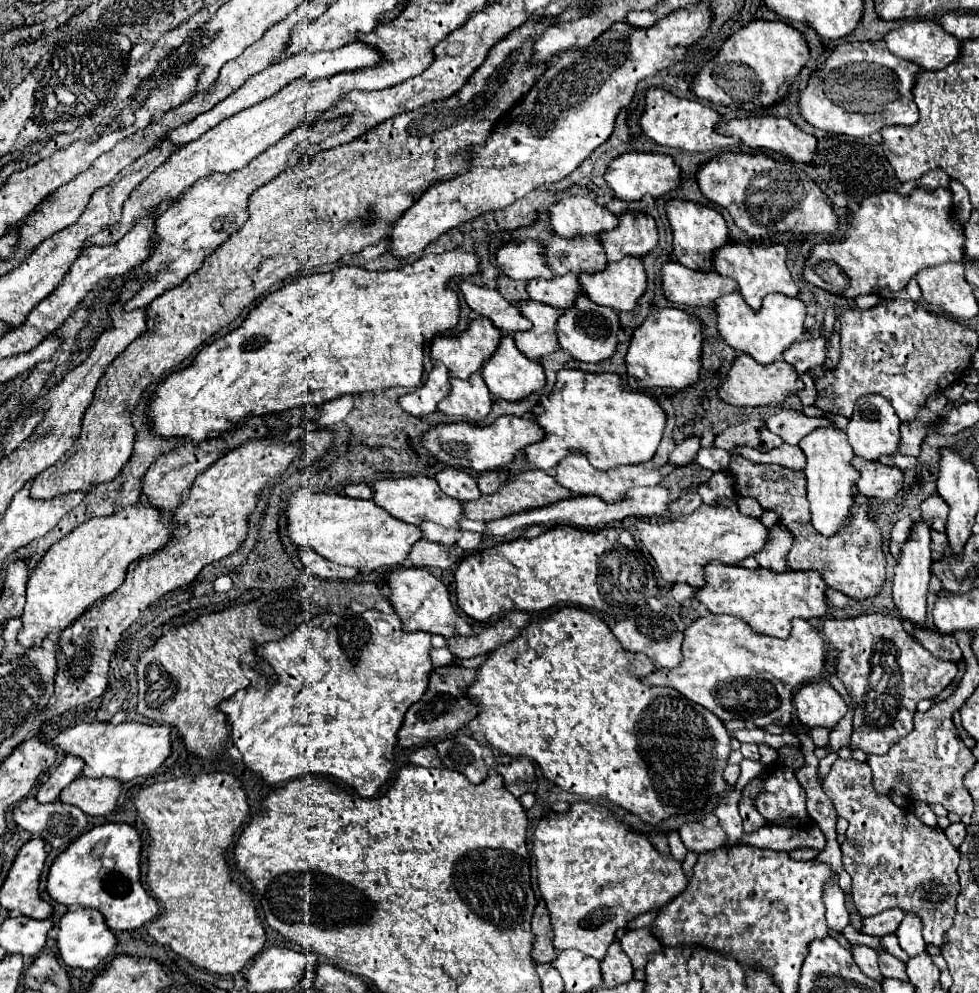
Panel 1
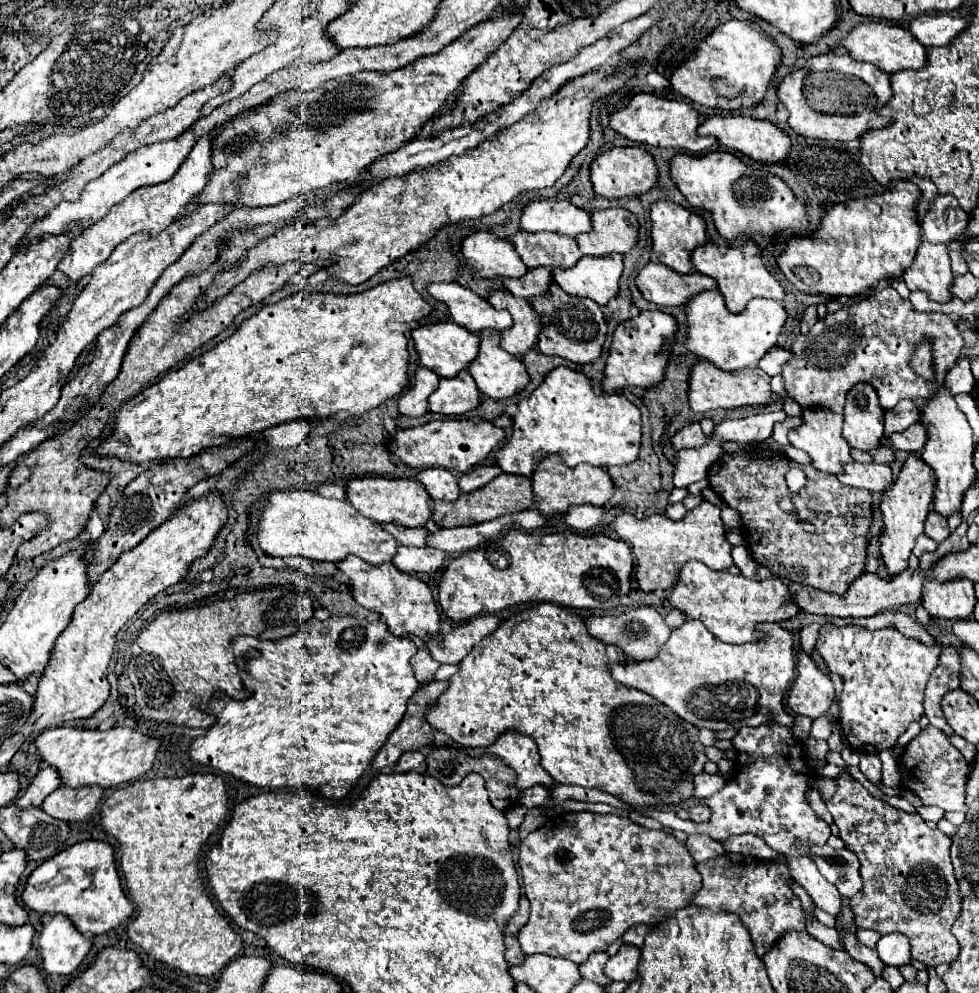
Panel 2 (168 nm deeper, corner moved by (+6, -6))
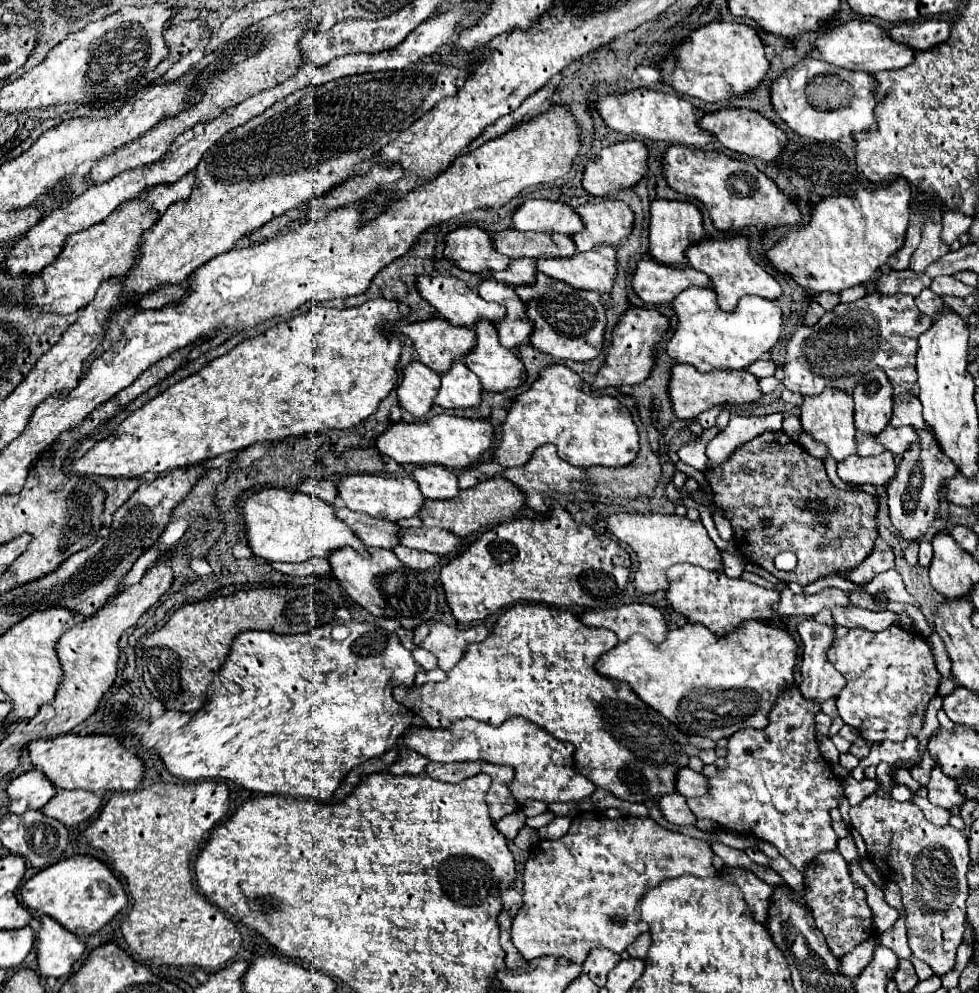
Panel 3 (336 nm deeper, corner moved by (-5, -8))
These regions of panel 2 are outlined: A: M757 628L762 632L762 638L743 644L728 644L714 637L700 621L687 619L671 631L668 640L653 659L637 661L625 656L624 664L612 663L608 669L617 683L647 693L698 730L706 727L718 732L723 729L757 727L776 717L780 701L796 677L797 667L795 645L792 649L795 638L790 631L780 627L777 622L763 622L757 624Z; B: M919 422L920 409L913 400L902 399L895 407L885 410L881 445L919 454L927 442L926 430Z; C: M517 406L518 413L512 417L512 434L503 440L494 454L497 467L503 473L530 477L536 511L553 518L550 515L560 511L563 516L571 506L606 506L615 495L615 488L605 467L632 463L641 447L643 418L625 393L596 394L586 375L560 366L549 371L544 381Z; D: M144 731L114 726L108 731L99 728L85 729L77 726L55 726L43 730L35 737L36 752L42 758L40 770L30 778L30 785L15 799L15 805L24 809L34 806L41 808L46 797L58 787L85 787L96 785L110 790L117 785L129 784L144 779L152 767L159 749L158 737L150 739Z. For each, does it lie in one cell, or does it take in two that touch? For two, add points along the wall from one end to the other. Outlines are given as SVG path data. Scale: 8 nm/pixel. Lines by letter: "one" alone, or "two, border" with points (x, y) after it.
A: one
B: two, border (918, 422), (913, 422), (901, 431), (884, 436)
C: two, border (604, 468), (589, 463), (567, 466), (555, 453), (548, 453), (535, 465), (530, 477)
D: two, border (43, 764), (51, 766), (55, 770), (61, 785)

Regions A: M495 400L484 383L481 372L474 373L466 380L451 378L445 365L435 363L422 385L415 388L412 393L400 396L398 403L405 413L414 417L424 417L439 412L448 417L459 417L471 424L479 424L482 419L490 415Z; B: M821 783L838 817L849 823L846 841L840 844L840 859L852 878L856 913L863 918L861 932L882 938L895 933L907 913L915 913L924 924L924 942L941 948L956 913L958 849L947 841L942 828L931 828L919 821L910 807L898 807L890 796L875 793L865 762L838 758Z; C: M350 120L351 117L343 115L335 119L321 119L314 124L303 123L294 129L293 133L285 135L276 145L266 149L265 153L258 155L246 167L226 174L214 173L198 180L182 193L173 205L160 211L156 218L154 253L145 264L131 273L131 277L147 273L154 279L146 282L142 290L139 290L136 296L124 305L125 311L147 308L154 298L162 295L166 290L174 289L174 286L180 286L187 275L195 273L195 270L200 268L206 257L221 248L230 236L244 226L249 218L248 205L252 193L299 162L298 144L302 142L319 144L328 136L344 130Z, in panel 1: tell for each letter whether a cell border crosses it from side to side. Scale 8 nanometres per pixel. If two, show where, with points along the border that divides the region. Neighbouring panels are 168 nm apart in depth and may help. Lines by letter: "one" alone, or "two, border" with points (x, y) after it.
A: two, border (451, 378), (449, 394), (437, 405), (439, 411)
B: two, border (906, 913), (899, 906), (894, 906), (863, 918)
C: one

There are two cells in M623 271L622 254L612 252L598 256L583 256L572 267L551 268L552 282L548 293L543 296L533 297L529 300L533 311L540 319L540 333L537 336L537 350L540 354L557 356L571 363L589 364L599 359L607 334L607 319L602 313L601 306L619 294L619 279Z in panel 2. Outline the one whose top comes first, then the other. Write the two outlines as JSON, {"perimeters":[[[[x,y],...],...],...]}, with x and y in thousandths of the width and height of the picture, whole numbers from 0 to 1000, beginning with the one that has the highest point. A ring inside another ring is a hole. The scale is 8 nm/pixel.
{"perimeters":[[[[625,254],[611,258],[596,258],[584,269],[563,270],[564,284],[578,293],[580,297],[597,299],[617,308],[632,296],[632,281],[636,273],[635,256]]],[[[563,284],[559,296],[544,299],[540,304],[553,325],[549,338],[552,356],[573,360],[589,367],[602,367],[612,362],[620,336],[620,321],[614,307],[605,301],[580,297],[566,284]]]]}

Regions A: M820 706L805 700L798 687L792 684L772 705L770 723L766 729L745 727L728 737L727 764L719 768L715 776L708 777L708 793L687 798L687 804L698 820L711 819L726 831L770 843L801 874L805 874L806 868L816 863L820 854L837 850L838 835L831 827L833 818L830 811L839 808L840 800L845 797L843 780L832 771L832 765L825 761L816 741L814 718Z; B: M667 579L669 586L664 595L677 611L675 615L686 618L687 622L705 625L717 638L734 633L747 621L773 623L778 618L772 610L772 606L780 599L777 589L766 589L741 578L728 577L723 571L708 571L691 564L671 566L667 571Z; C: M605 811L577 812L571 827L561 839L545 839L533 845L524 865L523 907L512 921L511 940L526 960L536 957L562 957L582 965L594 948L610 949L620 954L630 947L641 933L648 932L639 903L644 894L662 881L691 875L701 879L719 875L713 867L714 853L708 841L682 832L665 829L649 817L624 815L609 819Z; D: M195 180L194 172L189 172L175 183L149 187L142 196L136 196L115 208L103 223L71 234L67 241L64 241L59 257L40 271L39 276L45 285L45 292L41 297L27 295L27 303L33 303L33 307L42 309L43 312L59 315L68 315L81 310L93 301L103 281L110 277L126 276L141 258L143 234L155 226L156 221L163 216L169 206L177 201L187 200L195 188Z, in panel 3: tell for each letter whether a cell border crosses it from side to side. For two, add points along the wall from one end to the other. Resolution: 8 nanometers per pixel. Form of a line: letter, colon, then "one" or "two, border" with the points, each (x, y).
A: one
B: one
C: one
D: one

